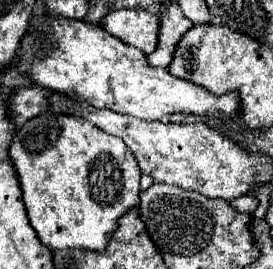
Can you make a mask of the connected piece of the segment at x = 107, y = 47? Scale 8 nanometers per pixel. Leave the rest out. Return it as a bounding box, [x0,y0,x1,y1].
[18,16,240,120]

